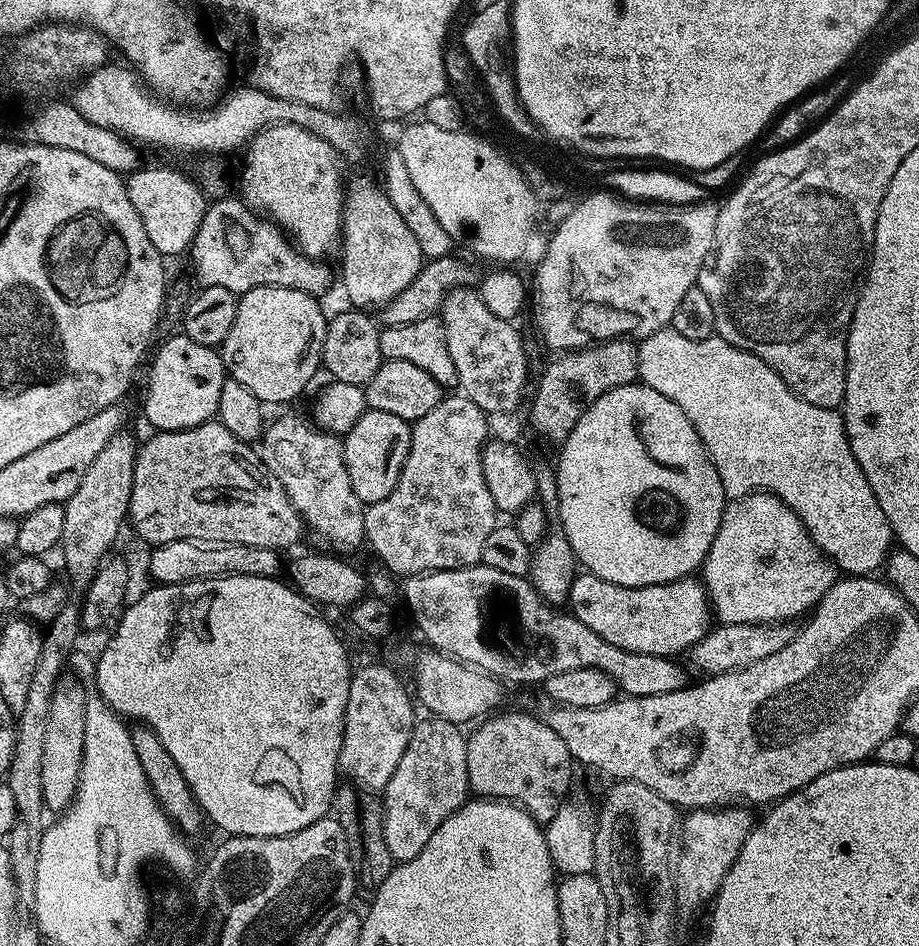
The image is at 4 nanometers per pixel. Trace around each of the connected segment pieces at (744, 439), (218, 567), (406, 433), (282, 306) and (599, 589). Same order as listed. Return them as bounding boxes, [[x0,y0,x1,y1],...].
[[636,326,894,576],[148,540,281,585],[342,410,411,506],[218,288,328,405],[567,574,710,657]]

